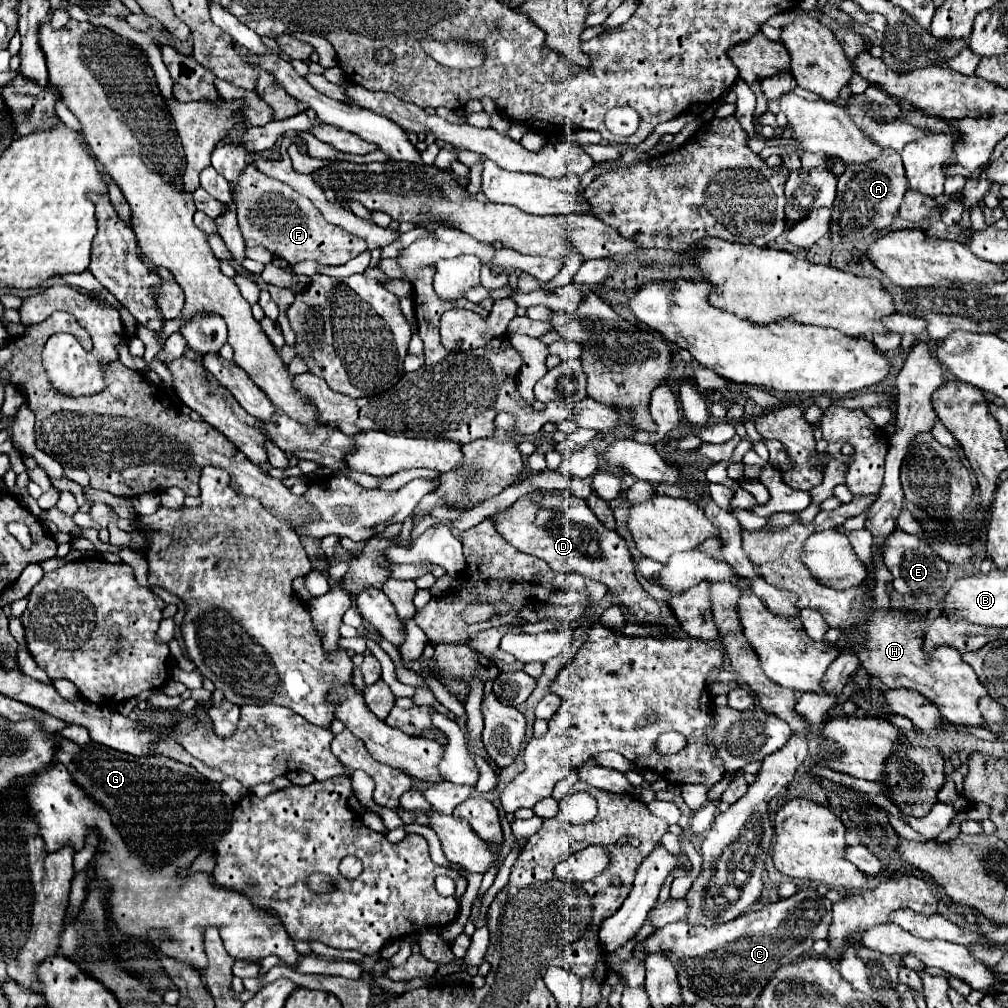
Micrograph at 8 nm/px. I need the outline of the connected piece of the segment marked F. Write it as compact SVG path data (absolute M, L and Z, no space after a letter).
M247 165L235 183L233 197L237 203L239 229L247 247L261 245L275 257L285 259L289 265L299 261L317 261L323 265L345 265L349 259L361 255L367 243L355 235L349 235L341 227L327 223L321 211L301 193L289 185L267 177L253 165Z

